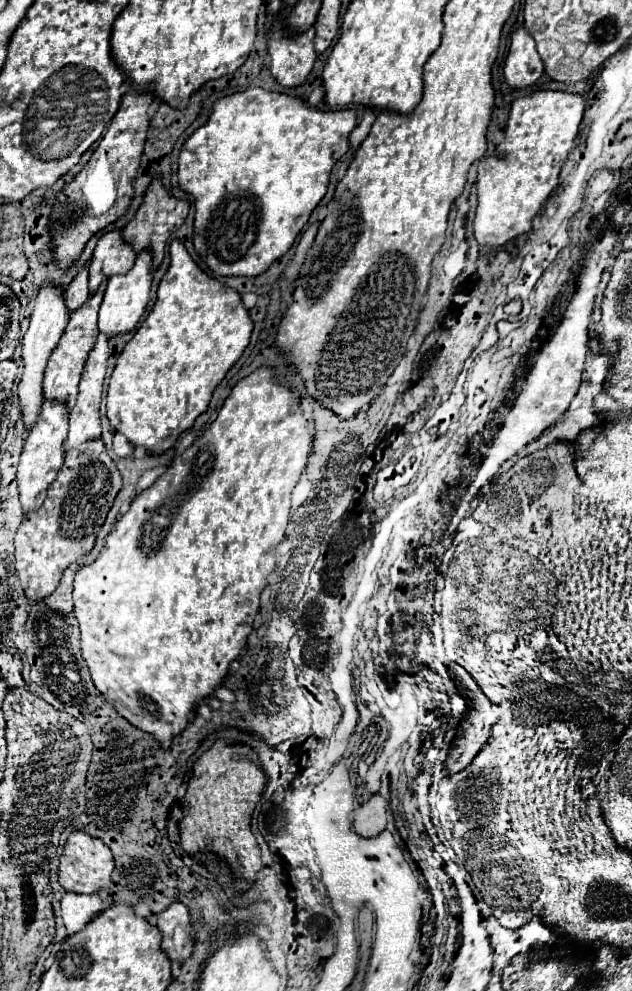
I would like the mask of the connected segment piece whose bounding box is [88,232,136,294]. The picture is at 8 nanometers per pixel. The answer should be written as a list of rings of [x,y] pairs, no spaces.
[[[106,232],[94,250],[94,256],[90,260],[90,294],[98,290],[102,280],[112,278],[116,274],[126,274],[136,260],[136,252],[130,244],[124,242],[120,232]]]

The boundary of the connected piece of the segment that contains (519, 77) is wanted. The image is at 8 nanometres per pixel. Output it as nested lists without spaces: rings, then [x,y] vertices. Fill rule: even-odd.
[[[518,28],[510,40],[510,52],[506,58],[504,76],[512,88],[524,88],[534,84],[544,72],[544,64],[538,56],[536,42],[526,28]]]

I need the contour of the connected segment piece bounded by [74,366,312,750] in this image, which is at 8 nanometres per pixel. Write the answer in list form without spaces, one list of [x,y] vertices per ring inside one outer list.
[[[258,368],[250,376],[236,382],[230,396],[226,398],[224,406],[216,422],[200,436],[182,456],[174,460],[174,464],[140,496],[136,496],[130,504],[130,510],[114,524],[114,530],[106,538],[102,554],[90,566],[82,566],[76,572],[74,580],[74,616],[80,626],[80,652],[90,670],[94,686],[100,694],[110,702],[110,706],[126,718],[132,726],[148,732],[160,746],[166,750],[174,736],[178,736],[190,722],[196,706],[206,700],[218,686],[224,684],[230,664],[240,656],[246,646],[246,638],[252,632],[254,618],[260,610],[260,594],[268,586],[268,574],[272,574],[276,566],[276,534],[284,534],[288,526],[288,512],[290,512],[290,494],[300,480],[302,468],[306,466],[306,458],[312,446],[312,434],[308,422],[302,416],[298,400],[292,390],[286,386],[278,386],[276,378],[272,376],[272,368]]]

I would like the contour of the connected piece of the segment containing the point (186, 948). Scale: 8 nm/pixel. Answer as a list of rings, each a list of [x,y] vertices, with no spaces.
[[[176,902],[158,914],[156,926],[164,936],[162,950],[166,956],[176,964],[184,964],[194,952],[194,928],[190,922],[190,910]]]

